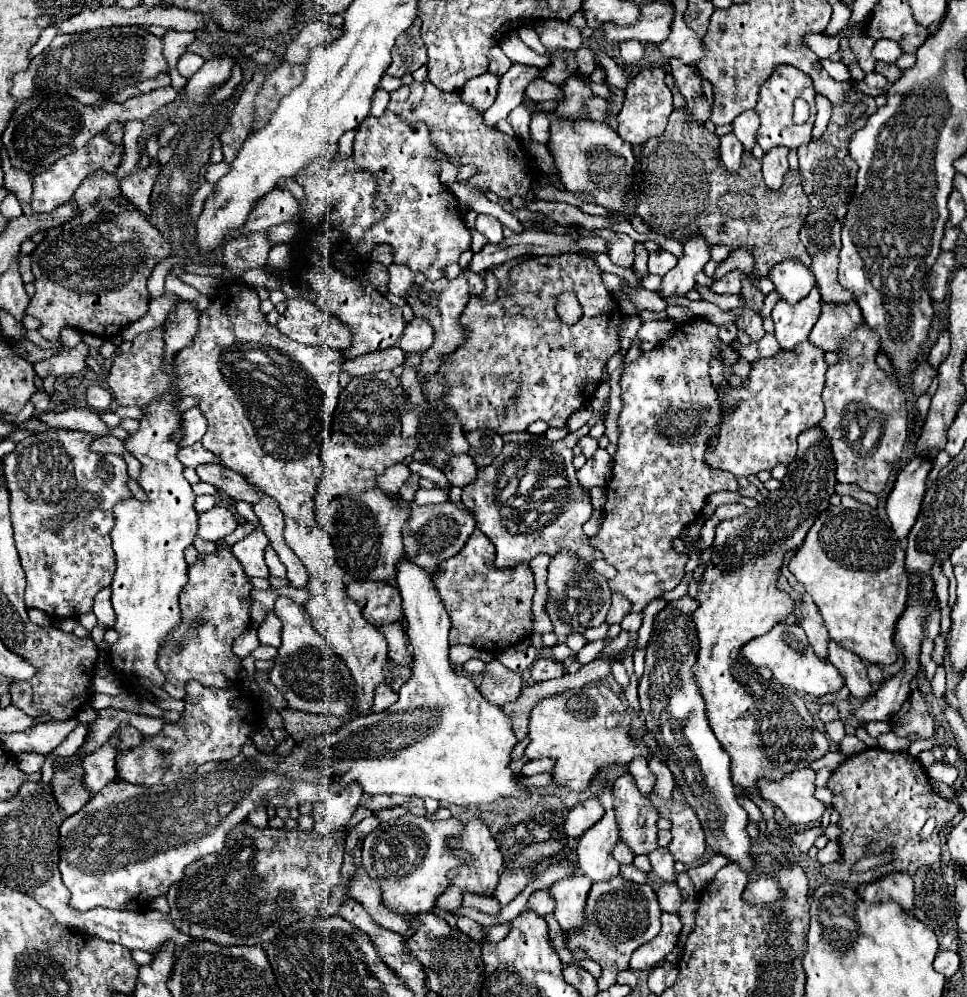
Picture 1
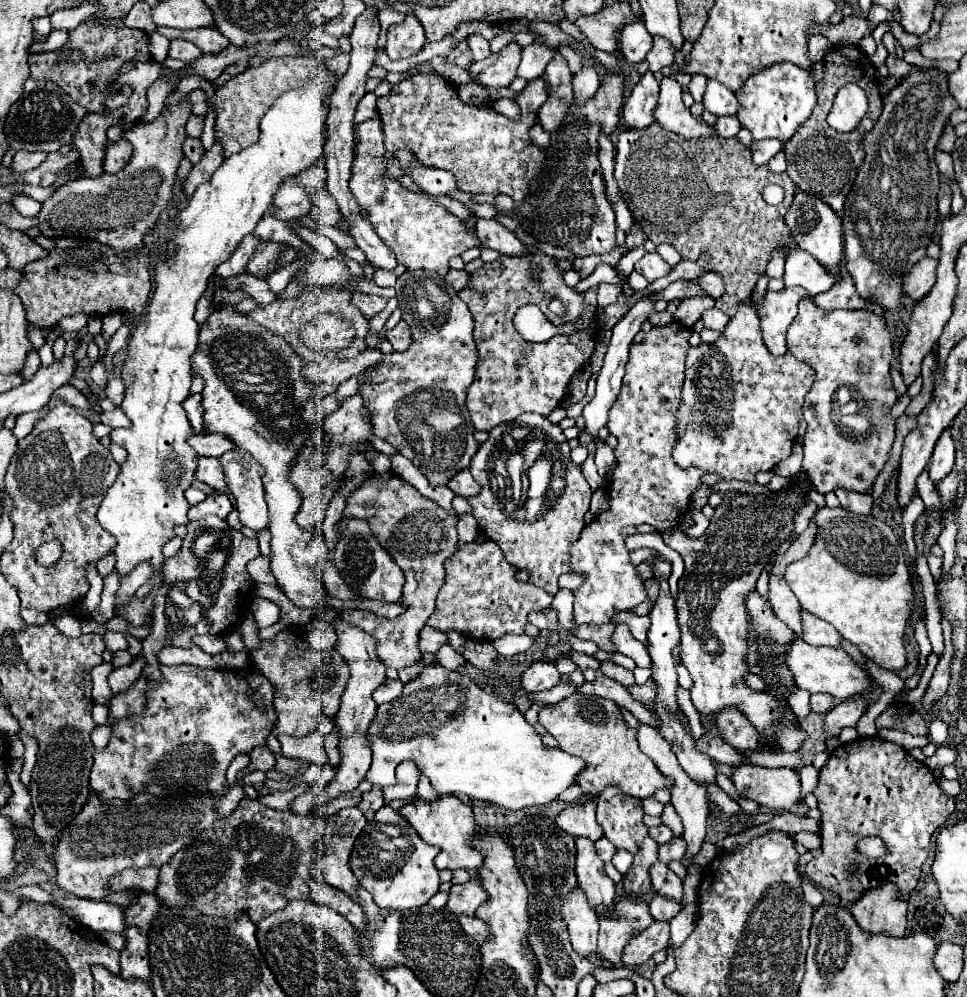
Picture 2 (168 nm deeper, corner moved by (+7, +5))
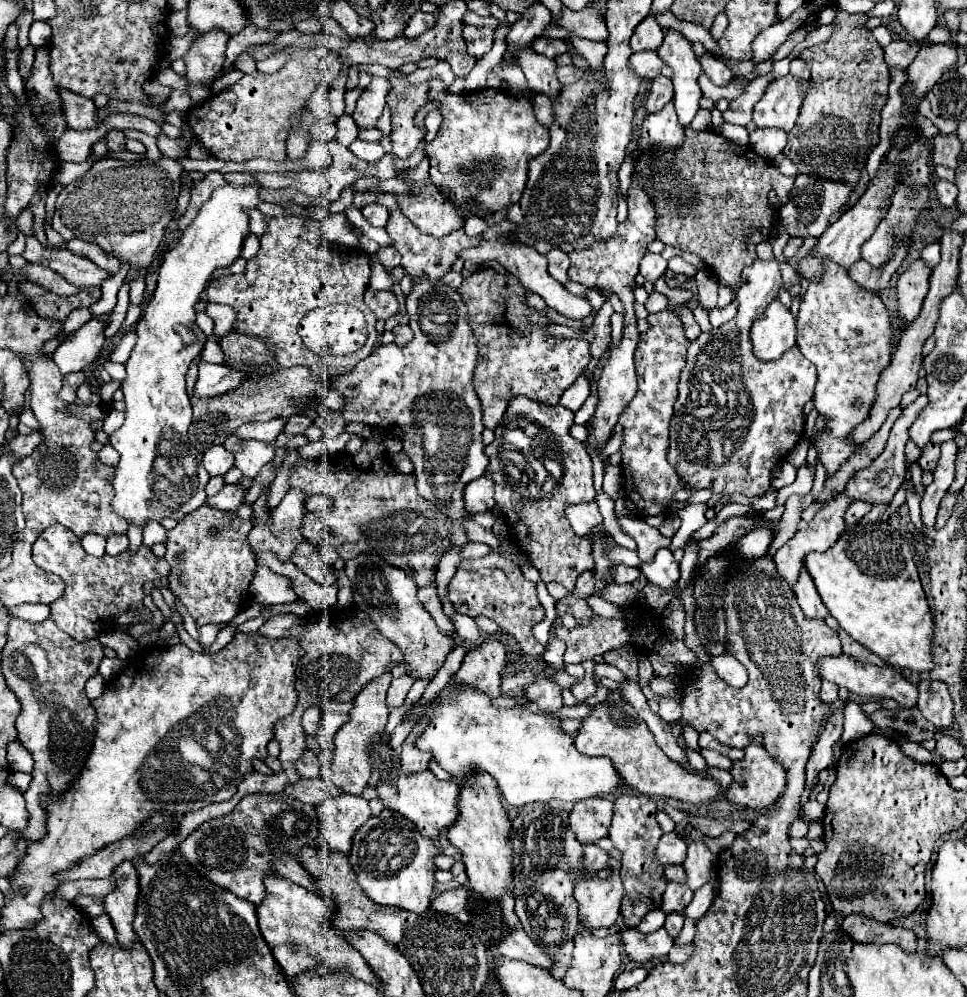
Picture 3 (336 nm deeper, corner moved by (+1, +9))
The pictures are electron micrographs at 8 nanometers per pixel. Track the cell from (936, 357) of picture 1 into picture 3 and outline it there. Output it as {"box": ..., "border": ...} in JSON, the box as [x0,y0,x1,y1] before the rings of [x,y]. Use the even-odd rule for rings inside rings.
{"box":[839,395,927,503],"border":[[[927,395],[917,397],[909,407],[905,407],[903,415],[895,421],[889,441],[883,449],[883,453],[867,467],[861,469],[859,473],[855,473],[855,477],[851,477],[851,481],[845,485],[843,491],[839,491],[839,495],[847,495],[851,499],[863,499],[863,501],[871,501],[871,503],[889,503],[895,495],[895,491],[901,487],[903,483],[903,475],[905,475],[905,443],[909,441],[909,427],[915,423],[917,415],[925,409],[927,405]]]}

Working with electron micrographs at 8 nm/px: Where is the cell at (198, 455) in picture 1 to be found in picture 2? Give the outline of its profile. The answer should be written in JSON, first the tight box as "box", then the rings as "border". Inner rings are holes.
{"box":[189,433,235,457],"border":[[[209,433],[209,435],[193,435],[189,439],[189,445],[195,449],[199,457],[221,457],[225,451],[233,449],[235,443],[221,435],[221,433]]]}

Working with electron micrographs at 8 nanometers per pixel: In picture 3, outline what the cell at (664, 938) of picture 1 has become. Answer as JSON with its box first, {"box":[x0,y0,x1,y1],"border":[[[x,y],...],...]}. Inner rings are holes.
{"box":[621,927,673,963],"border":[[[663,927],[657,929],[655,933],[649,933],[649,935],[639,933],[637,929],[625,929],[621,933],[621,941],[625,945],[629,959],[639,961],[639,963],[661,959],[673,947],[673,939],[669,937],[669,933]]]}

